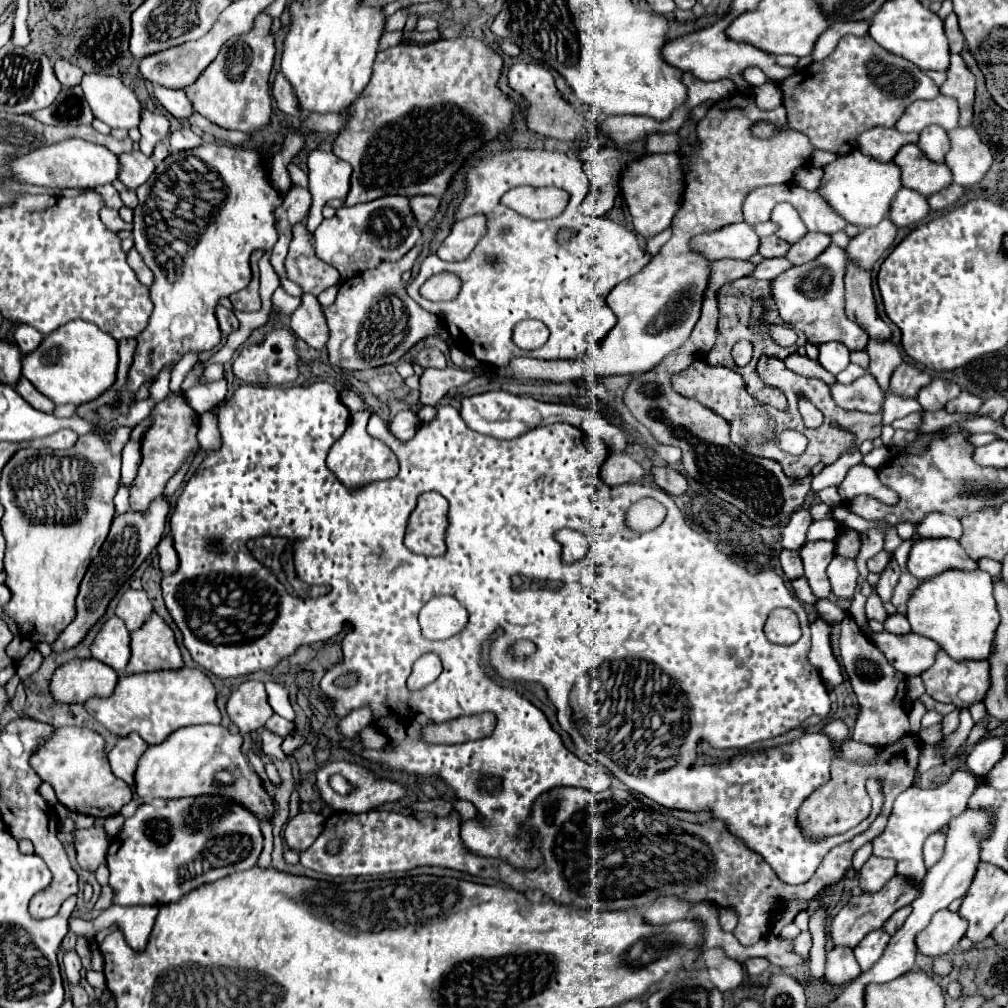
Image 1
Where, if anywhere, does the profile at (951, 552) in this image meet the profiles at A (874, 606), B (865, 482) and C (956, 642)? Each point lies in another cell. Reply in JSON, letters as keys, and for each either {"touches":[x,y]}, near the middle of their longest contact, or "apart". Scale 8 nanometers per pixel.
{"A":"apart","B":"apart","C":{"touches":[948,569]}}

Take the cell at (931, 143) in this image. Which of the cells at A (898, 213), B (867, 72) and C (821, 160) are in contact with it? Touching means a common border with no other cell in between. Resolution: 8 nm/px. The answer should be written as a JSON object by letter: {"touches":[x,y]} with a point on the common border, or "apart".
{"A":"apart","B":"apart","C":"apart"}

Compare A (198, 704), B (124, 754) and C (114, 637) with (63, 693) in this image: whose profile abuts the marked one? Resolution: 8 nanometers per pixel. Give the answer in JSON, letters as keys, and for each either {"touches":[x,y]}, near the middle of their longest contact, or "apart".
{"A":{"touches":[104,696]},"B":"apart","C":{"touches":[106,664]}}

